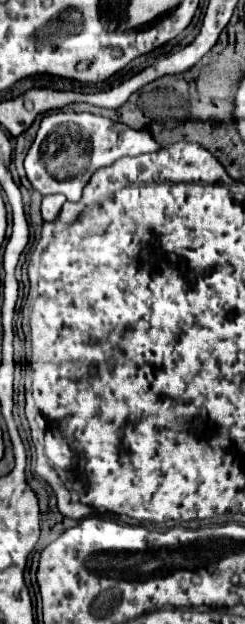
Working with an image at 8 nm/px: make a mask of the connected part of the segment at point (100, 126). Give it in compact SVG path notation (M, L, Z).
M53 112L41 120L39 132L25 158L25 172L33 188L43 196L63 194L67 200L77 202L89 178L99 168L111 166L123 156L141 156L157 152L159 148L149 130L133 130L97 114Z

